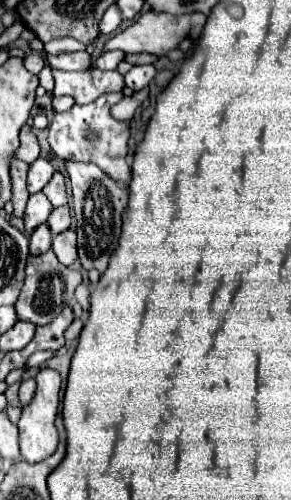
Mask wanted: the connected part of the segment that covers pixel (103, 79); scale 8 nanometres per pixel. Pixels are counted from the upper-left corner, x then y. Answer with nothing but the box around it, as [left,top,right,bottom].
[51,69,125,103]

